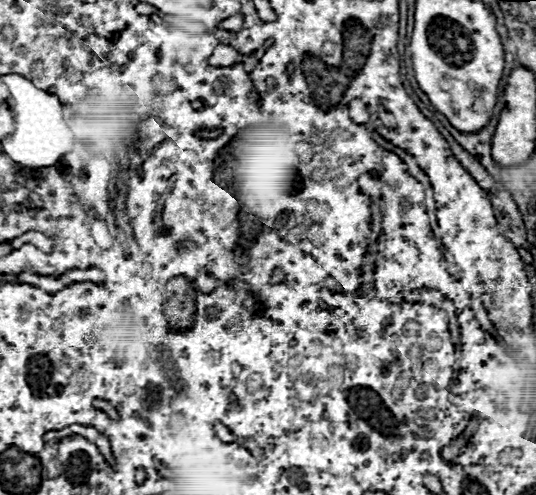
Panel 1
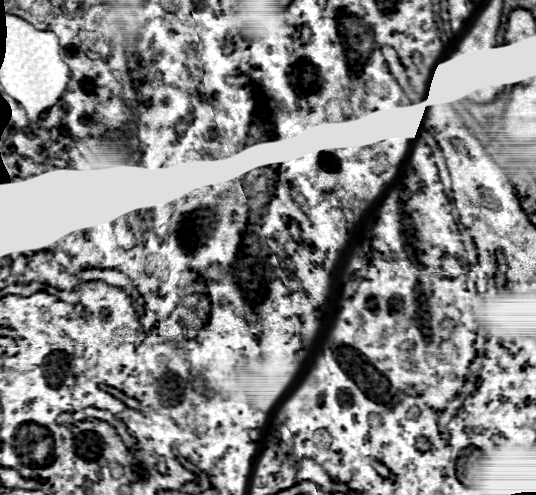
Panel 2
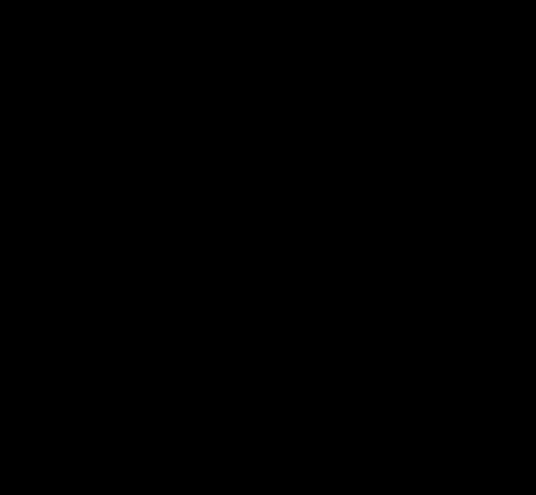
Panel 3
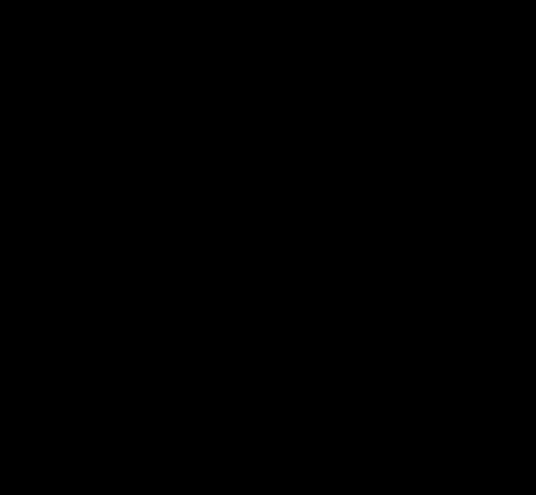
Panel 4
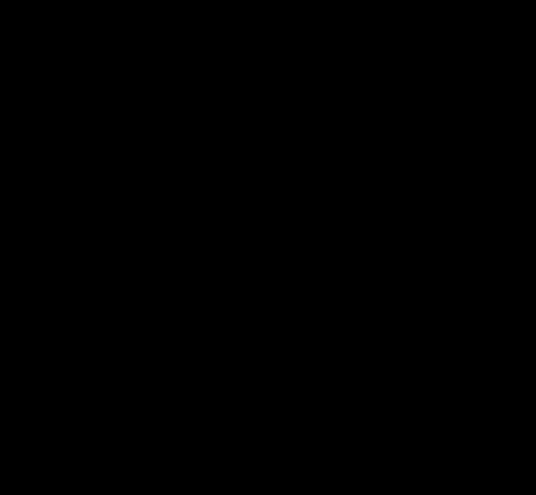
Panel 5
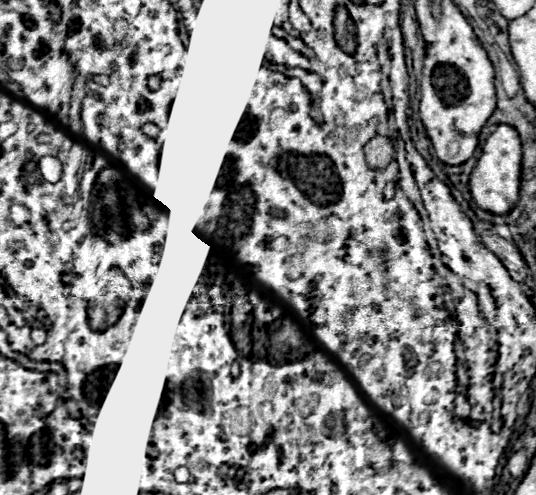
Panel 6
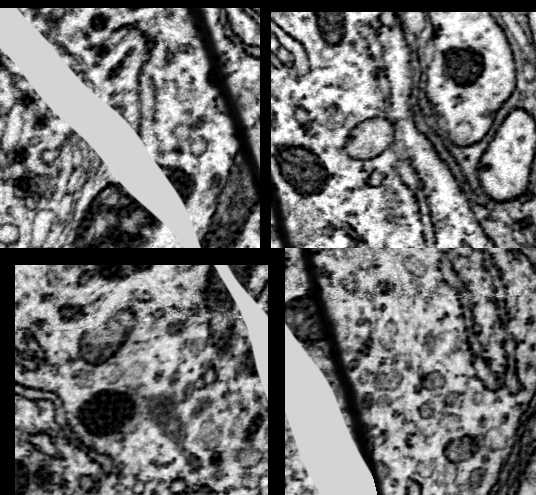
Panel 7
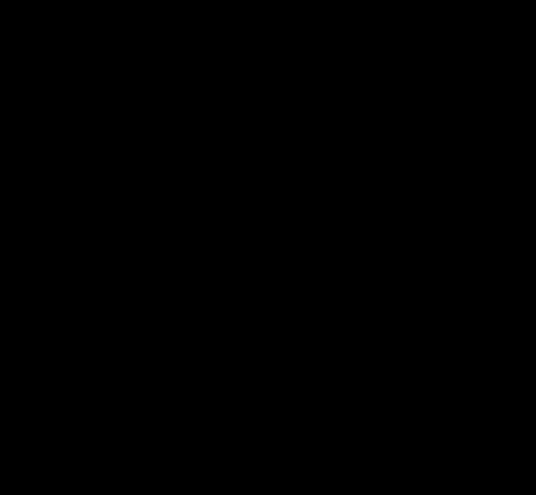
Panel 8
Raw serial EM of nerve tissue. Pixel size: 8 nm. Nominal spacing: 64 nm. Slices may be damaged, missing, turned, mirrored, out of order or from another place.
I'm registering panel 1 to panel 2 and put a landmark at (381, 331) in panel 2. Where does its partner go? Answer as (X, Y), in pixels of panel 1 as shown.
(401, 378)

